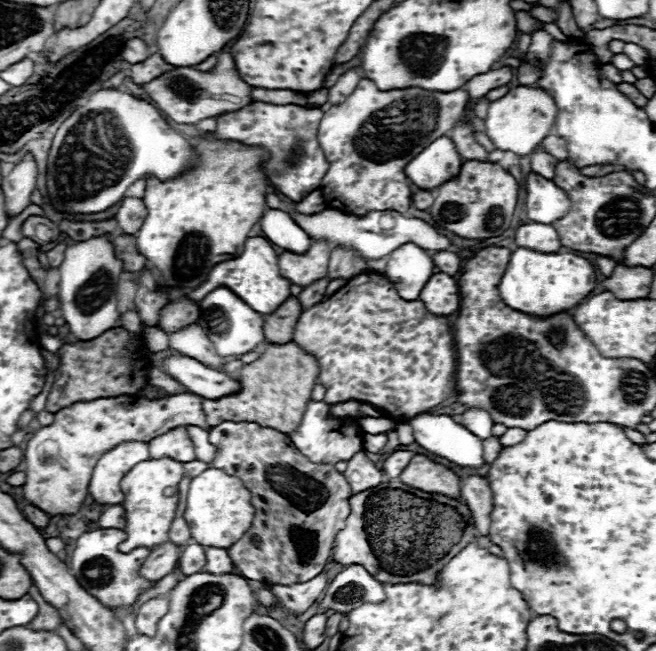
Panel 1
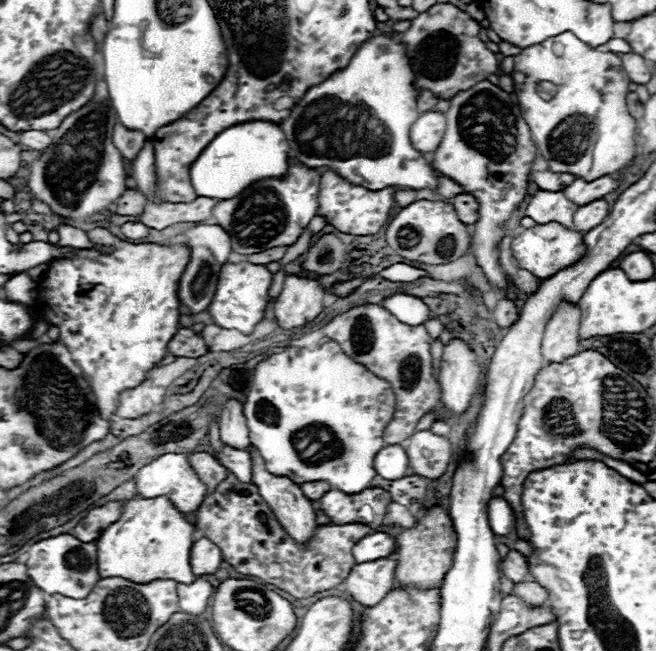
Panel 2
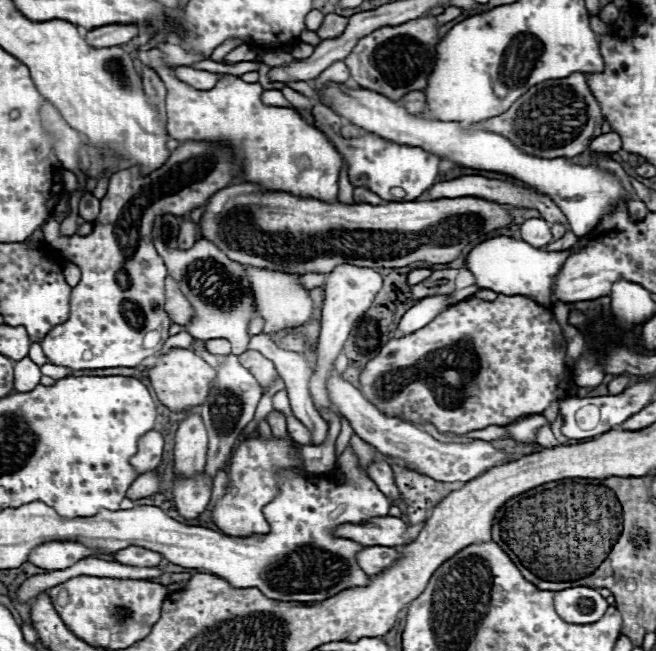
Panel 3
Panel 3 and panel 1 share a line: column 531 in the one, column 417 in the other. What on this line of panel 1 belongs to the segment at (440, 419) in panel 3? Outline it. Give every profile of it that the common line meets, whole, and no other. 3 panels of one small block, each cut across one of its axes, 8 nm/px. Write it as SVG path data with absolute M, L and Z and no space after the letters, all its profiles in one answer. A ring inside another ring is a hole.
M372 270L350 278L326 302L320 302L310 310L302 312L296 322L292 340L318 360L318 384L326 388L326 404L346 400L370 402L386 418L408 422L410 418L432 410L454 392L456 350L454 332L450 328L448 318L430 314L420 300L402 300L396 294L392 282Z

